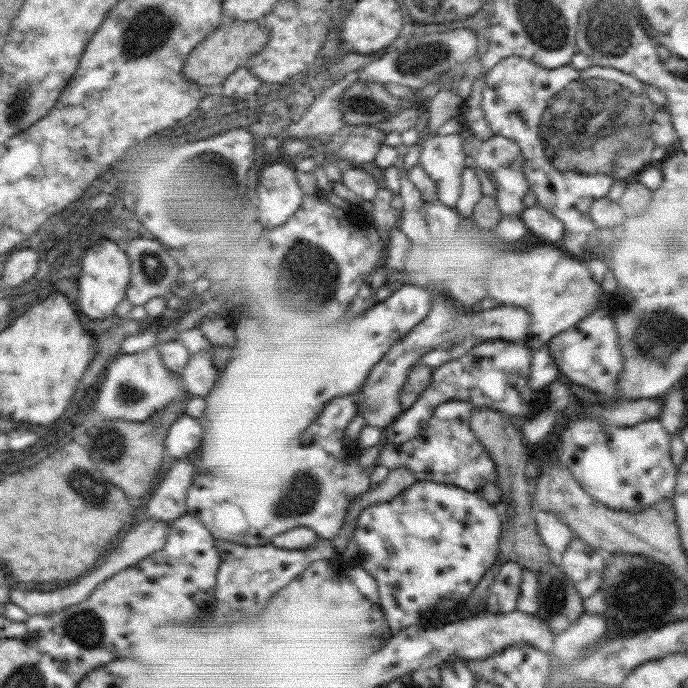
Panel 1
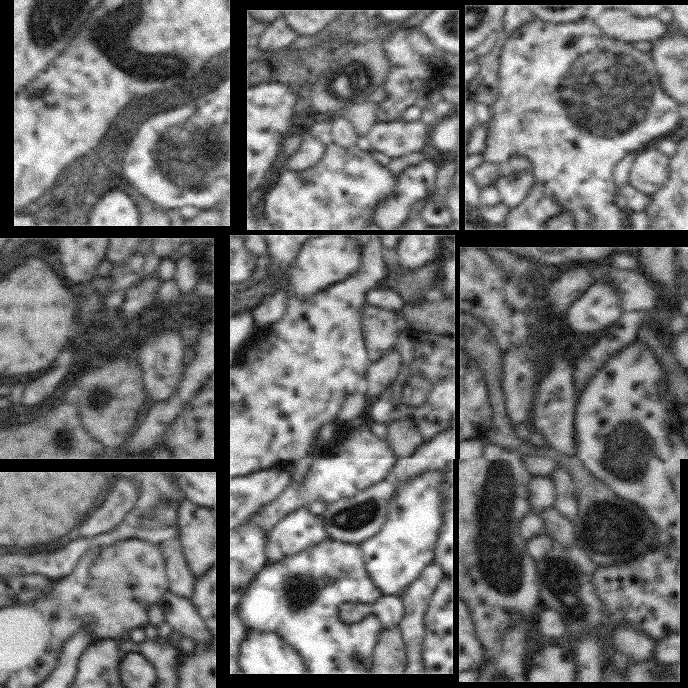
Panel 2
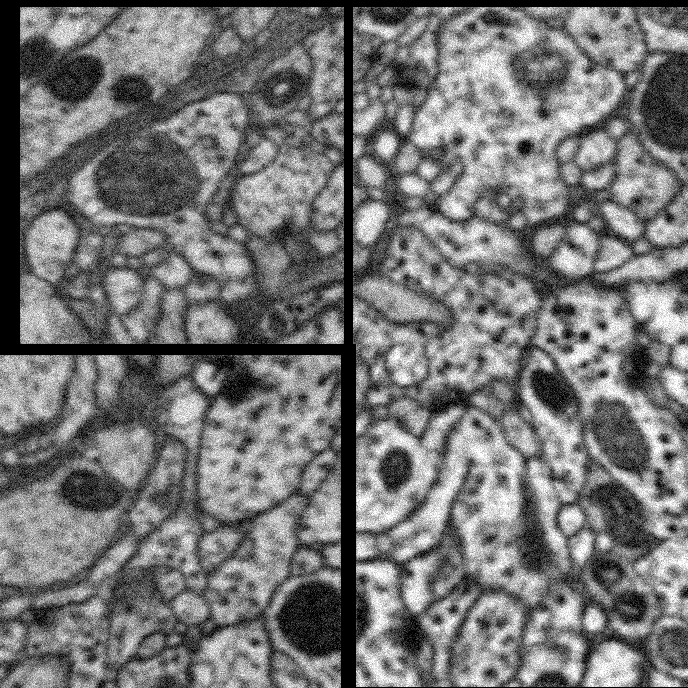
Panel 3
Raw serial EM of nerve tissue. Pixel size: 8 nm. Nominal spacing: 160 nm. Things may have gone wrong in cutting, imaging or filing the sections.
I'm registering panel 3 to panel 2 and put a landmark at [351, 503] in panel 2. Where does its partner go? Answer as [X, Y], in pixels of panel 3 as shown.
[379, 531]

